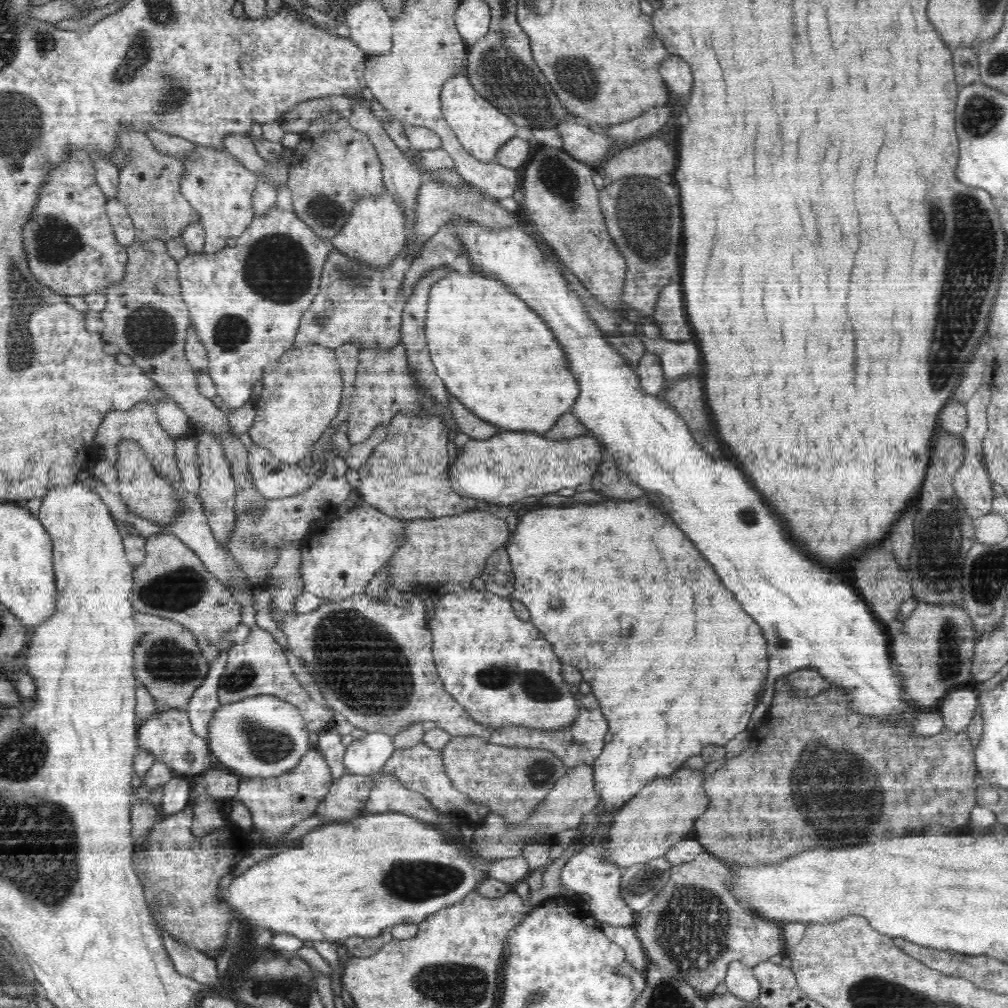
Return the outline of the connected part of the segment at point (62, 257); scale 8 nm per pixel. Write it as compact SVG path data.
M69 151L68 158L52 173L48 180L42 182L38 192L38 202L32 220L22 226L22 243L28 259L30 271L43 285L48 285L54 292L66 296L86 296L86 294L103 294L112 286L118 286L126 274L128 255L126 247L118 244L112 223L108 219L105 204L107 199L96 184L93 162L86 151Z

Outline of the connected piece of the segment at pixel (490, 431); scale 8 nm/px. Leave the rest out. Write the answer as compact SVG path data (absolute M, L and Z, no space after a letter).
M448 392L447 398L449 399L449 409L456 421L457 427L464 434L468 434L471 439L486 440L486 438L490 438L490 436L503 431L500 427L474 415L452 393Z

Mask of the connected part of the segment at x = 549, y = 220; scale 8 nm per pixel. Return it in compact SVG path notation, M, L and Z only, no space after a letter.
M544 146L522 174L522 190L526 194L523 208L530 215L530 222L534 222L536 231L545 241L559 260L575 274L588 291L592 293L607 309L622 313L621 291L624 284L627 264L617 246L612 244L612 237L607 231L605 218L601 212L599 190L592 181L593 171L586 163L576 160L561 147Z

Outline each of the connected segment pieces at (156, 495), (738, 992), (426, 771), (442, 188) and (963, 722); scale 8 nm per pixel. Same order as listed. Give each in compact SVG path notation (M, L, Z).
M122 442L119 444L119 459L114 464L118 471L117 489L122 502L132 510L132 514L158 522L162 528L172 524L176 516L180 514L180 502L174 496L174 490L168 482L162 479L157 469L154 469L147 459L145 452L134 442Z
M737 960L728 965L725 984L728 992L745 1001L759 998L760 983L753 975L753 967L747 967Z
M420 742L420 744L412 746L412 748L395 749L394 754L381 768L380 773L393 774L401 782L402 787L420 793L444 814L456 810L456 812L464 812L464 815L470 815L477 821L480 817L485 817L489 813L487 805L474 802L467 793L460 792L452 784L452 779L444 771L442 751L430 748L425 742Z
M434 179L424 180L422 186L418 188L416 203L416 222L414 222L412 231L417 238L417 249L422 248L423 244L431 236L434 236L442 226L446 226L447 218L456 218L458 214L460 218L476 221L491 229L503 229L515 224L514 219L501 205L501 200L491 197L484 190L478 188L472 191L468 185L460 187L460 185L446 185L446 183L440 183Z
M974 689L952 690L940 704L944 726L952 732L966 730L978 707L978 696Z

